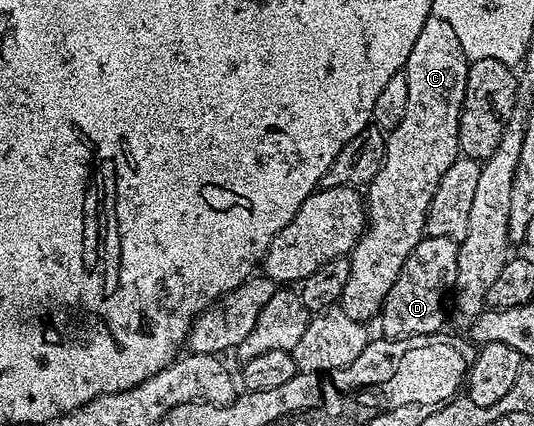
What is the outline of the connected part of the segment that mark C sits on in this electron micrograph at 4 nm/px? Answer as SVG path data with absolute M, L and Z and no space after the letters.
M428 18L402 71L410 91L406 113L402 115L402 124L387 135L382 168L378 168L378 176L366 187L364 235L356 241L348 258L350 277L346 288L342 288L338 306L352 320L368 324L379 315L390 288L394 288L394 280L398 280L398 272L402 272L402 264L406 264L406 256L426 237L426 212L434 192L438 192L438 180L461 157L458 128L469 65L450 24Z

